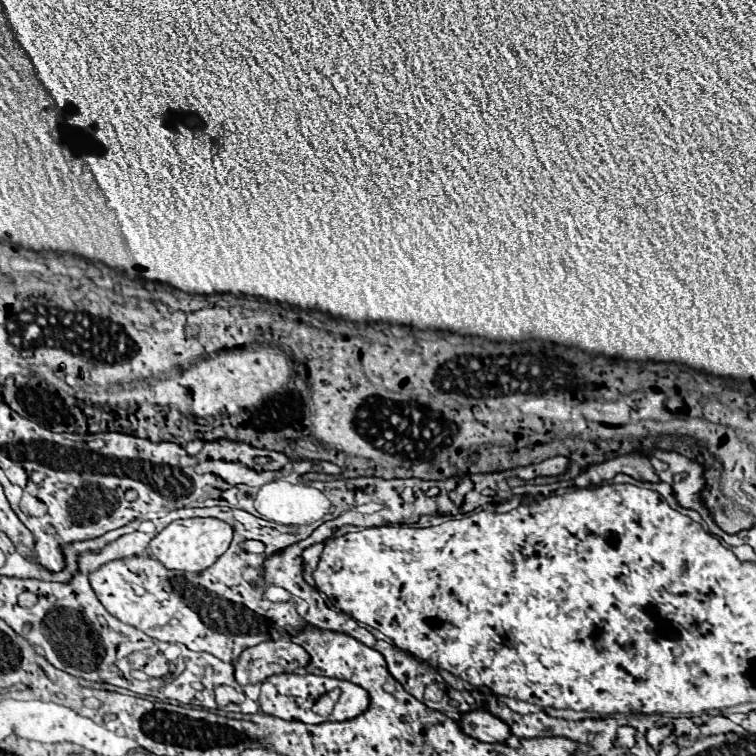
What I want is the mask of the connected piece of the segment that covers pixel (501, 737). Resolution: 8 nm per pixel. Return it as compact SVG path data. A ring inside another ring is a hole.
M484 710L462 714L460 726L468 736L478 738L480 742L506 742L512 736L510 726L506 726L506 722Z

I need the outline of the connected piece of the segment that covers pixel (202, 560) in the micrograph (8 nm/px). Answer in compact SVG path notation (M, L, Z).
M188 518L176 520L168 524L160 534L156 534L150 542L150 550L152 556L158 558L170 570L200 574L228 550L230 542L232 542L232 528L226 522L216 518Z

